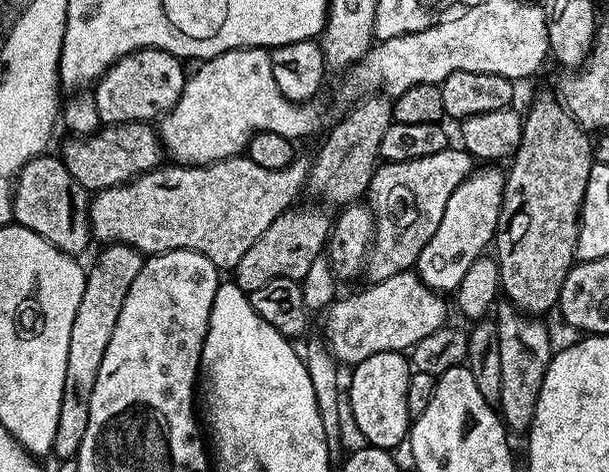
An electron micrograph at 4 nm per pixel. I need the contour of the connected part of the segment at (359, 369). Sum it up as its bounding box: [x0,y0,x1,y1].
[347,352,411,450]

